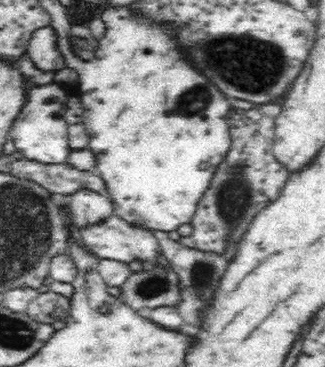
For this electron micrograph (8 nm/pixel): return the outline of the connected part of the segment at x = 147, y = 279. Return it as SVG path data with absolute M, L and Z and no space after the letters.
M154 266L150 270L142 269L141 272L131 272L126 282L119 286L120 296L118 299L126 306L130 306L132 310L142 310L142 308L160 308L172 307L178 308L182 302L183 288L180 286L179 274L172 268L166 268L166 266Z

